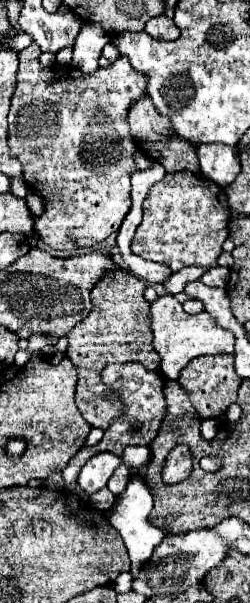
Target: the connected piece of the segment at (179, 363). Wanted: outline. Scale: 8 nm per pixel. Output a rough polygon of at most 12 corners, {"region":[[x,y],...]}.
{"region":[[172,296],[150,302],[162,374],[176,380],[198,356],[234,352],[208,312]]}

